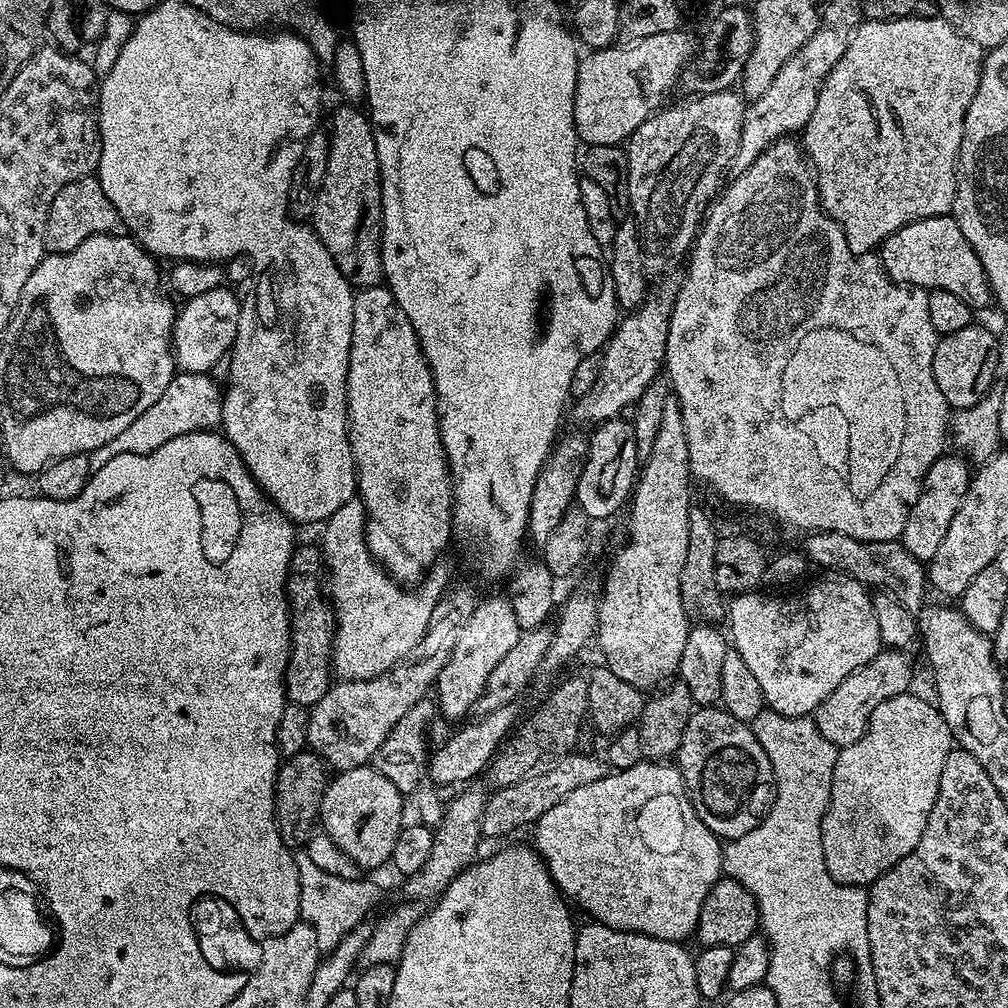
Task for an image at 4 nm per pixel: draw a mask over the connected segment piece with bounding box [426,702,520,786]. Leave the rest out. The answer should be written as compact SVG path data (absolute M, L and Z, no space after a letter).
M516 702L507 704L498 710L494 710L490 714L476 718L476 721L474 721L473 724L465 723L463 726L460 726L465 726L465 728L460 728L457 732L453 731L448 739L443 741L443 743L437 747L440 749L438 749L437 752L435 750L431 753L430 759L426 765L427 775L430 777L432 783L437 786L445 786L444 784L460 784L456 786L464 786L469 782L475 781L472 779L474 779L479 772L481 775L481 773L487 769L488 765L492 763L493 756L496 755L501 745L507 741L513 729L517 727L518 719L516 720L516 715L520 712L519 706L520 704Z

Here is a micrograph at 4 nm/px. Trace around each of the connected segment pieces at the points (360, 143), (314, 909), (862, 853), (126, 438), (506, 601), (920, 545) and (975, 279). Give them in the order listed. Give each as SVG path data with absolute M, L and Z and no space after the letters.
M344 106L332 116L330 125L329 161L326 167L325 181L317 192L316 205L310 217L311 227L318 238L330 250L338 270L348 279L349 284L357 289L371 288L384 280L384 266L380 253L380 239L384 229L384 208L380 205L380 167L376 143L372 133L372 121L359 107Z
M306 850L295 853L298 866L298 902L300 920L311 928L346 928L349 932L365 923L364 915L380 900L380 888L372 880L361 878L347 880L338 874L326 874L321 870Z
M905 694L886 698L864 729L862 738L836 753L828 808L822 818L822 858L830 878L840 884L870 886L886 870L890 870L922 838L930 810L938 798L938 782L942 766L946 766L948 753L954 747L952 731L946 726L939 707L931 699Z
M177 371L166 392L154 405L144 410L134 422L130 422L117 437L89 453L91 468L93 471L101 469L118 454L136 453L145 456L170 442L172 438L181 437L182 434L217 429L221 425L222 404L221 387L209 373Z
M507 595L488 596L485 600L483 597L477 603L474 614L470 614L470 622L466 622L458 642L454 642L454 650L450 650L450 658L446 658L446 666L442 666L442 674L438 674L434 685L434 699L441 717L463 721L463 716L475 709L478 698L484 693L486 678L490 678L494 666L502 662L510 646L518 642L521 631L520 619L514 614L514 606Z
M945 454L939 456L930 466L930 470L924 479L924 487L920 489L918 502L910 510L906 518L906 526L900 535L900 543L914 558L921 562L927 562L938 554L938 546L942 546L942 538L946 538L946 530L950 526L950 518L960 505L960 497L966 494L968 481L970 479L970 468L968 472L969 461L963 455Z
M951 214L922 218L902 226L880 241L878 255L886 274L896 284L925 290L950 290L950 294L958 294L958 298L962 298L962 302L966 302L973 310L980 310L988 303L993 303L986 270L982 268L978 254L974 254L974 246L966 242L962 226L958 226L955 216Z

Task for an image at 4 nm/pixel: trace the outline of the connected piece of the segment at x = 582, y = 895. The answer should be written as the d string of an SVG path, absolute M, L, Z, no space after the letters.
M645 758L638 766L630 766L630 770L621 772L612 770L602 778L598 778L598 782L578 786L578 790L566 794L566 798L562 798L562 802L558 802L558 806L546 810L546 814L537 818L534 831L536 831L534 851L544 860L544 865L548 867L548 872L552 875L552 881L555 882L561 893L573 901L576 899L592 915L589 917L595 923L605 924L623 932L644 932L648 936L663 940L687 941L687 936L691 937L695 933L696 927L700 925L700 911L702 902L706 902L706 894L710 894L710 890L722 876L724 850L721 837L714 835L704 825L702 818L698 818L688 793L684 790L684 779L679 767L672 762L657 762Z

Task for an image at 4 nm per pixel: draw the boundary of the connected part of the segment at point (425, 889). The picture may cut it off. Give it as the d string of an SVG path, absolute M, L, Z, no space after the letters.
M468 786L457 791L460 793L452 801L444 804L444 817L433 831L434 846L430 850L430 855L426 857L426 863L423 864L422 870L418 870L418 874L407 877L403 881L405 897L417 902L425 902L424 900L428 899L431 901L439 897L440 893L446 890L446 886L450 886L450 882L454 882L454 878L477 859L476 851L482 843L480 835L482 814L486 810L489 793L472 787L476 786Z

